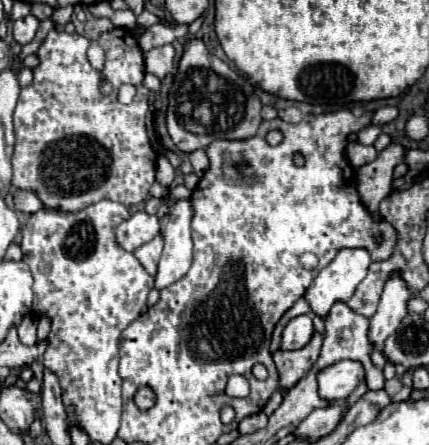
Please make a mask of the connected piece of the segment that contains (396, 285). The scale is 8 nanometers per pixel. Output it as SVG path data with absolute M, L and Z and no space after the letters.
M392 272L384 284L378 310L370 318L370 338L378 350L380 346L384 346L384 338L388 338L388 334L392 334L408 314L406 302L410 294L412 290L408 288L400 272Z

